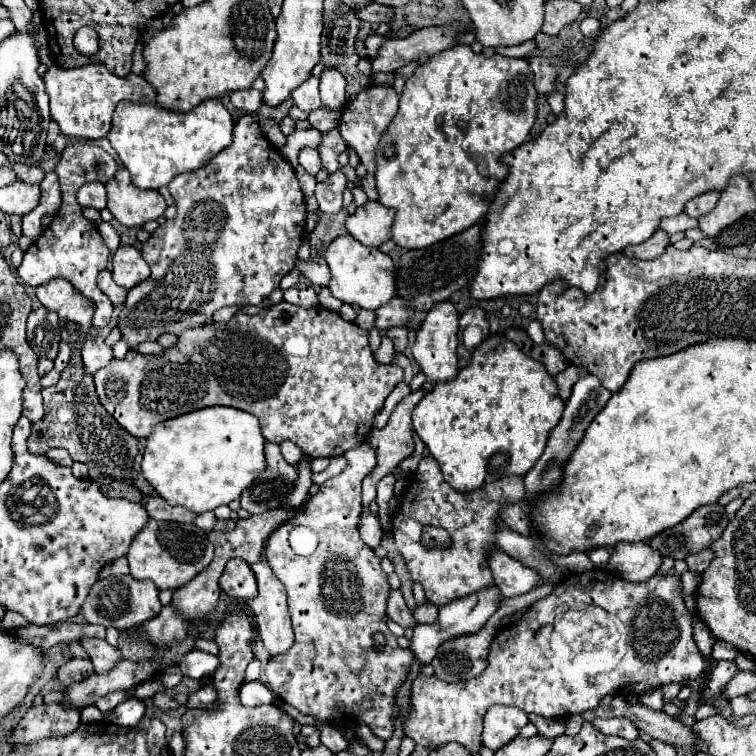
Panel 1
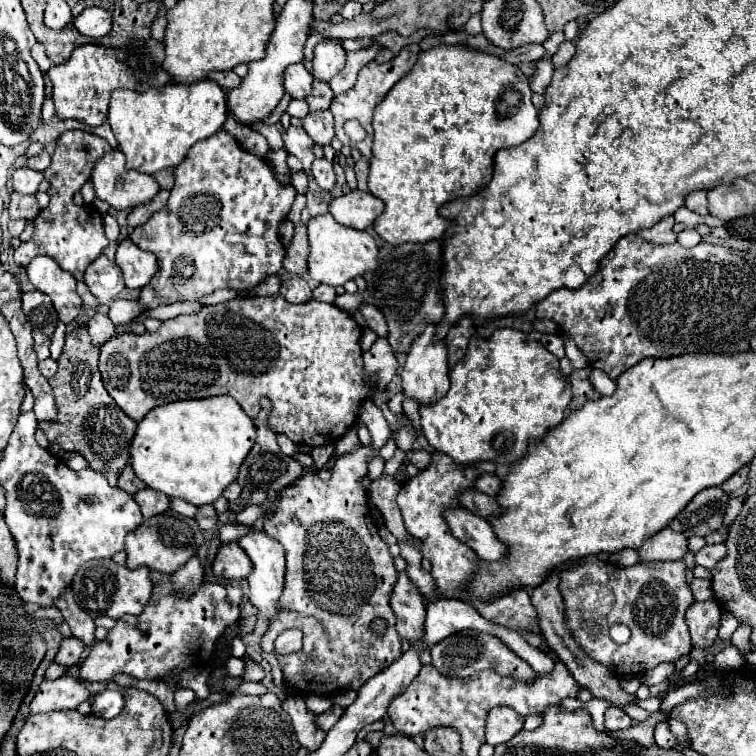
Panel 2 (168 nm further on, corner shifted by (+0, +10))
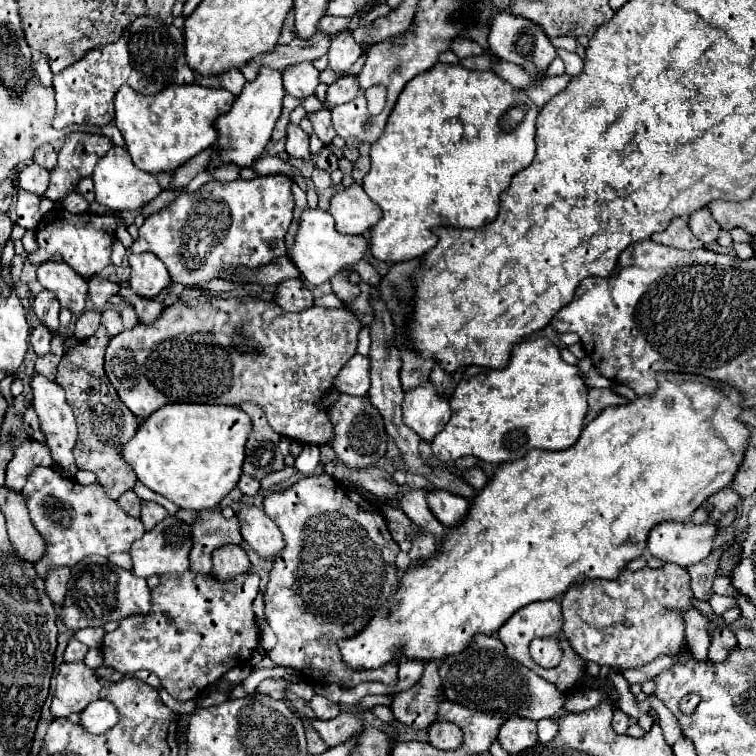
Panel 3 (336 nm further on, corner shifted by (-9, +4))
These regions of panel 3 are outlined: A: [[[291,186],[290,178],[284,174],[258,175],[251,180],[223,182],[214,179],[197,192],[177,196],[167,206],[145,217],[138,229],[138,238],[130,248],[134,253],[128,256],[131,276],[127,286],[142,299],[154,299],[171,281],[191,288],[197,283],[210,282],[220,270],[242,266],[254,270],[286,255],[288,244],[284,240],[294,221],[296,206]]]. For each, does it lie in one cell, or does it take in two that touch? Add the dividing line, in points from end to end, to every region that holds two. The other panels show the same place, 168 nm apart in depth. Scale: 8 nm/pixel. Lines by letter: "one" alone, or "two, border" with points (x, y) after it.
A: two, border (134, 252), (152, 253), (164, 265), (172, 280)

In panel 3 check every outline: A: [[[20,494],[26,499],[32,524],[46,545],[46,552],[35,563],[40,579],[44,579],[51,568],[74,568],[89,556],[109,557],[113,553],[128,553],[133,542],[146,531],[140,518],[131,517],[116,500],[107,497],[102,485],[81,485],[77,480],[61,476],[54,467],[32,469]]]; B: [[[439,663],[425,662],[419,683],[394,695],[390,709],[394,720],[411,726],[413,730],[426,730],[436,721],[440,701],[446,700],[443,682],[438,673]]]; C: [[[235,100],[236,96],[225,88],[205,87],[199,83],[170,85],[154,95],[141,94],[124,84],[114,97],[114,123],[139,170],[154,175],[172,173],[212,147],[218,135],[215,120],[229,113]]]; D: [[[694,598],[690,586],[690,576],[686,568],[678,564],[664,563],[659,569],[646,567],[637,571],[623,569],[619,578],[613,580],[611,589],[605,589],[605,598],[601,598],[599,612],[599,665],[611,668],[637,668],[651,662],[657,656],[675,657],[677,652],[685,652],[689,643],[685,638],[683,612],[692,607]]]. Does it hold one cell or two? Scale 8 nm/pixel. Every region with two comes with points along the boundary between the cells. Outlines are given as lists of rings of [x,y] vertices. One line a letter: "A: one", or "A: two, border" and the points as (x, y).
A: one
B: one
C: one
D: one

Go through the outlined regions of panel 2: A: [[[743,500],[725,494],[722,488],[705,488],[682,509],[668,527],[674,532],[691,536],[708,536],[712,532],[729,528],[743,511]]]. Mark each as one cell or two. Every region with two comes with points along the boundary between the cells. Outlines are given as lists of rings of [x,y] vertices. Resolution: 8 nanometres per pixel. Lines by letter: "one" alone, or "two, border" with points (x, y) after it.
A: two, border (729, 495), (723, 514), (722, 526), (724, 528)

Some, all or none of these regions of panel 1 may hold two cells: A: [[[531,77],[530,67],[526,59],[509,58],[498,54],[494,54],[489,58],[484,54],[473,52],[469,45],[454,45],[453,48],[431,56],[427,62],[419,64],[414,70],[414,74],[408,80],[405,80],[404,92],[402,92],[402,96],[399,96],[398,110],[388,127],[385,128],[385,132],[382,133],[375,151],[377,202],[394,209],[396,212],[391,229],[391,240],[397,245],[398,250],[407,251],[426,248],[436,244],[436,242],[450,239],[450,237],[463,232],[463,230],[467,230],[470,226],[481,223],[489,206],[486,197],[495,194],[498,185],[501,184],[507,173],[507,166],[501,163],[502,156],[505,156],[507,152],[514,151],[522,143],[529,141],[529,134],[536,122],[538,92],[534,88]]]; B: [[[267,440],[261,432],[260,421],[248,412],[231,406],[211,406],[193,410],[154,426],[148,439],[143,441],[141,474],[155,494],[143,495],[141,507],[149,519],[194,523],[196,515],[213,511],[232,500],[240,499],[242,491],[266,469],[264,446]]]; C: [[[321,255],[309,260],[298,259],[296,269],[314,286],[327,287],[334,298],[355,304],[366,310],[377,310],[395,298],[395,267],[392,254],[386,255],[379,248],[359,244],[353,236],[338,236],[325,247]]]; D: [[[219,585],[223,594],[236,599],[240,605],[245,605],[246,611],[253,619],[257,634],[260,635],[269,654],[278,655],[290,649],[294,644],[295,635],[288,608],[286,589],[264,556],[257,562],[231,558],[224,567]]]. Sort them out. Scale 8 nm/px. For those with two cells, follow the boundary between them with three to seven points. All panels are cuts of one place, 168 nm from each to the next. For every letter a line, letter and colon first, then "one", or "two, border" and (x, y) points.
A: one
B: two, border (155, 494), (158, 494), (171, 505), (187, 507), (195, 515)
C: two, border (323, 256), (329, 270), (327, 286)
D: two, border (249, 562), (249, 567), (256, 581), (257, 592), (244, 604)

